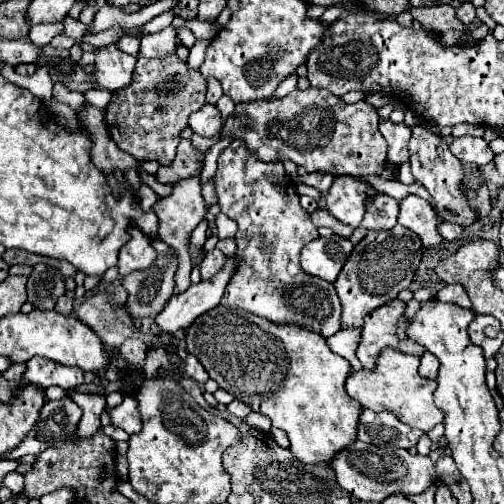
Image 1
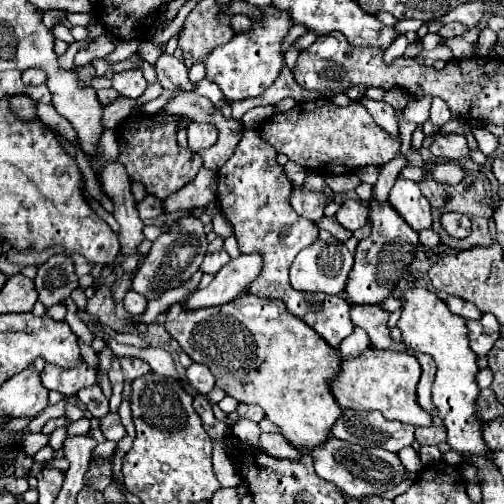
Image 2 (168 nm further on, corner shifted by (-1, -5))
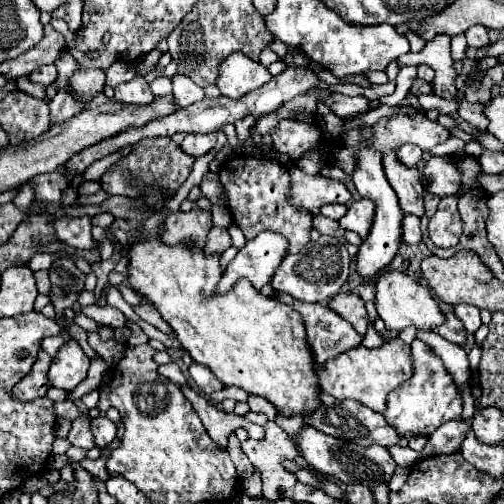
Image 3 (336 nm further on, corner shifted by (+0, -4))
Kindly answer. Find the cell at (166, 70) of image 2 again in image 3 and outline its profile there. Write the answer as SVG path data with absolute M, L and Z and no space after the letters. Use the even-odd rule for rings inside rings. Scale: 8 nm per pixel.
M173 75L171 77L171 83L173 83L173 95L175 95L175 101L179 107L187 107L191 103L197 103L199 99L205 99L203 95L203 89L199 85L195 85L191 81L191 77L187 75Z

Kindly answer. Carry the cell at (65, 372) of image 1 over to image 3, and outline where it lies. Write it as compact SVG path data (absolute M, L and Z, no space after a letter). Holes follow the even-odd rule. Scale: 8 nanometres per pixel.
M69 339L57 351L47 377L53 387L73 391L87 377L87 371L89 371L89 357L83 353L83 349L75 339Z

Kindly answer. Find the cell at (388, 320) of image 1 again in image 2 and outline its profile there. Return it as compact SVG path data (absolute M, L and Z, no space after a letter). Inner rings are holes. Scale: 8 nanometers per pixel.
M360 304L360 306L350 306L350 316L354 326L362 328L368 336L374 348L378 350L406 350L404 344L396 344L390 338L390 330L386 326L388 322L388 312L384 312L376 304Z

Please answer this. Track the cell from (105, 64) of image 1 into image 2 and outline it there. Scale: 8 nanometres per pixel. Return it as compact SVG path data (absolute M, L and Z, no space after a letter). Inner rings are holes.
M126 70L126 72L118 72L112 78L112 88L118 90L122 96L126 98L140 98L146 90L148 82L142 76L140 70Z

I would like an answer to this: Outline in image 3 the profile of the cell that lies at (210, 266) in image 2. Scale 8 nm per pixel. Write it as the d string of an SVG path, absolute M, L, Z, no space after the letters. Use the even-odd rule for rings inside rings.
M213 227L211 235L207 237L207 247L203 251L205 251L205 255L219 255L229 247L231 247L231 237L229 237L227 229Z

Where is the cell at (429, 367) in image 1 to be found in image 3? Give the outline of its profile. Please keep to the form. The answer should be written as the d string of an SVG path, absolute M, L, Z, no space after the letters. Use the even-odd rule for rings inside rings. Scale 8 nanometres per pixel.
M415 339L411 343L411 355L413 355L415 375L411 381L391 391L391 395L387 397L387 411L383 415L387 423L391 423L399 431L399 435L411 431L413 435L429 437L445 421L461 417L461 399L455 383L451 381L451 375L447 375L447 369L443 367L443 361L431 351L431 347Z

